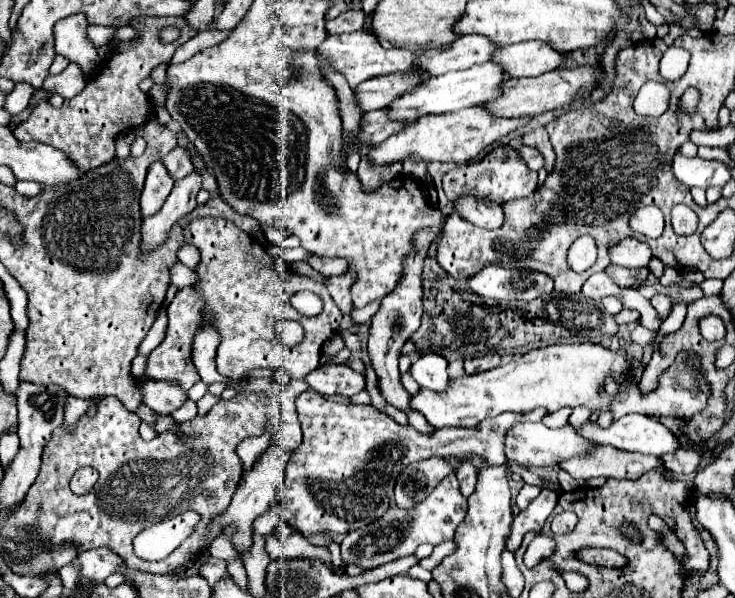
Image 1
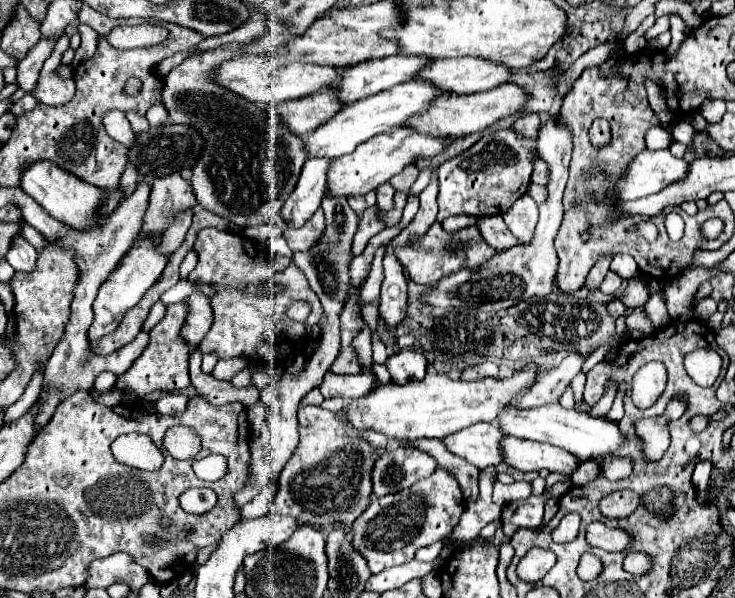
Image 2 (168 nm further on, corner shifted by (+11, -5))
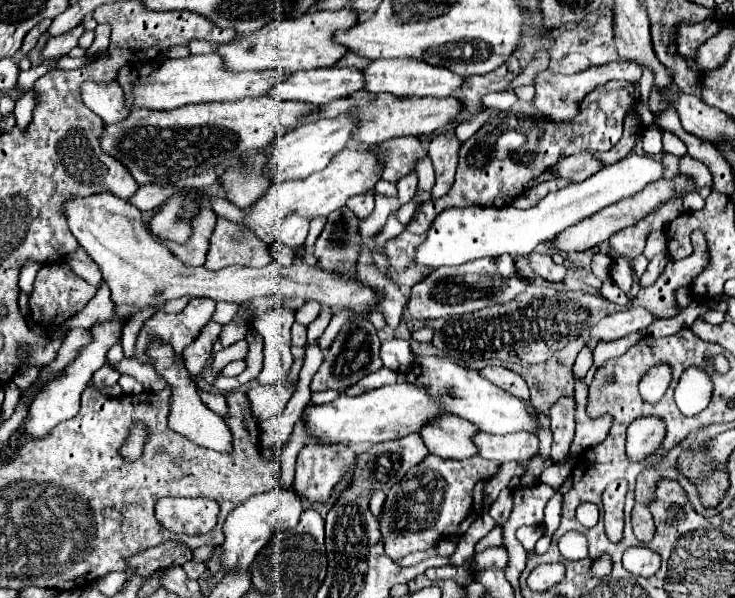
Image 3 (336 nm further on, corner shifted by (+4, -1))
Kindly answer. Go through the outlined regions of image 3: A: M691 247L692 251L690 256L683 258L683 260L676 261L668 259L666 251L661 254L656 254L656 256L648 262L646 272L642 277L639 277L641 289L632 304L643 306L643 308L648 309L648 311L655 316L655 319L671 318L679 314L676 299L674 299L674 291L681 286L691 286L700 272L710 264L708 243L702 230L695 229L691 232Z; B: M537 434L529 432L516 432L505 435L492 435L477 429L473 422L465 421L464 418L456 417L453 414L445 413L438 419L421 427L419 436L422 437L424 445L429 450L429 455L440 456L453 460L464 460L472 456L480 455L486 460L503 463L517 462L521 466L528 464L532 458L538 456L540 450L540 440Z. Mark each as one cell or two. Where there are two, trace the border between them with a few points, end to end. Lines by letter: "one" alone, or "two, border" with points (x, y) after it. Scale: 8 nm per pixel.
A: two, border (668, 259), (656, 279), (651, 284), (640, 289)
B: two, border (479, 432), (472, 437), (472, 442), (479, 454)

